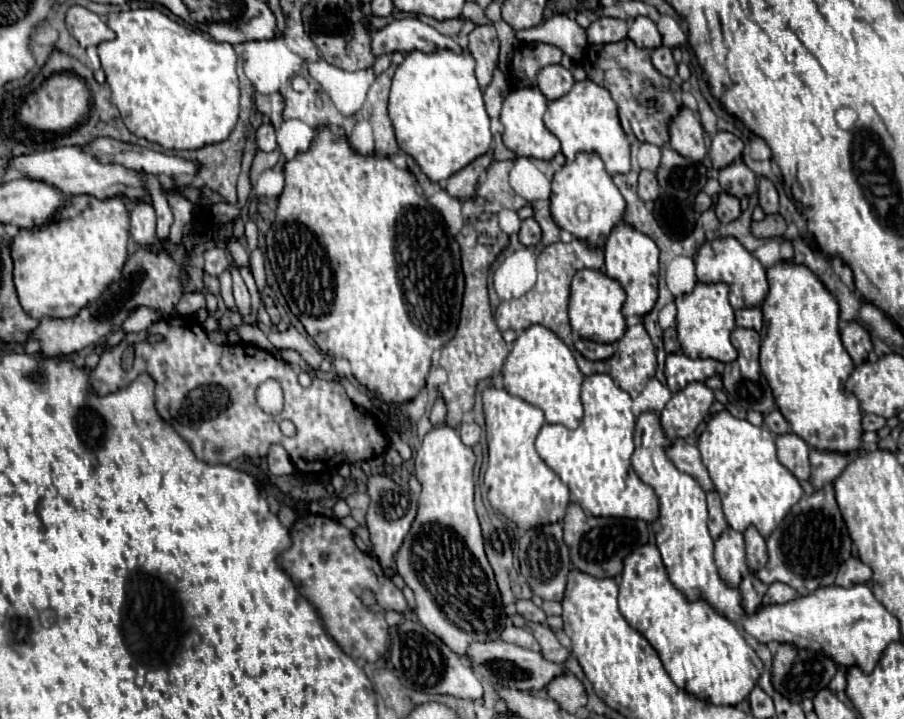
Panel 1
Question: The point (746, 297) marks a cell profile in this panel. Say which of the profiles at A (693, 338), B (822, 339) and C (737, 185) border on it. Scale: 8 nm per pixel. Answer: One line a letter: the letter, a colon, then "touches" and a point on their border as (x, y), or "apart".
A: touches (726, 286)
B: touches (768, 287)
C: apart

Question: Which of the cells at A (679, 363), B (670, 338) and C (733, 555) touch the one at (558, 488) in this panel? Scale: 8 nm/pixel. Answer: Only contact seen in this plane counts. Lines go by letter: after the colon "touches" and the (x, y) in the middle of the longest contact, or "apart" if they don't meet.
A: apart
B: apart
C: apart

